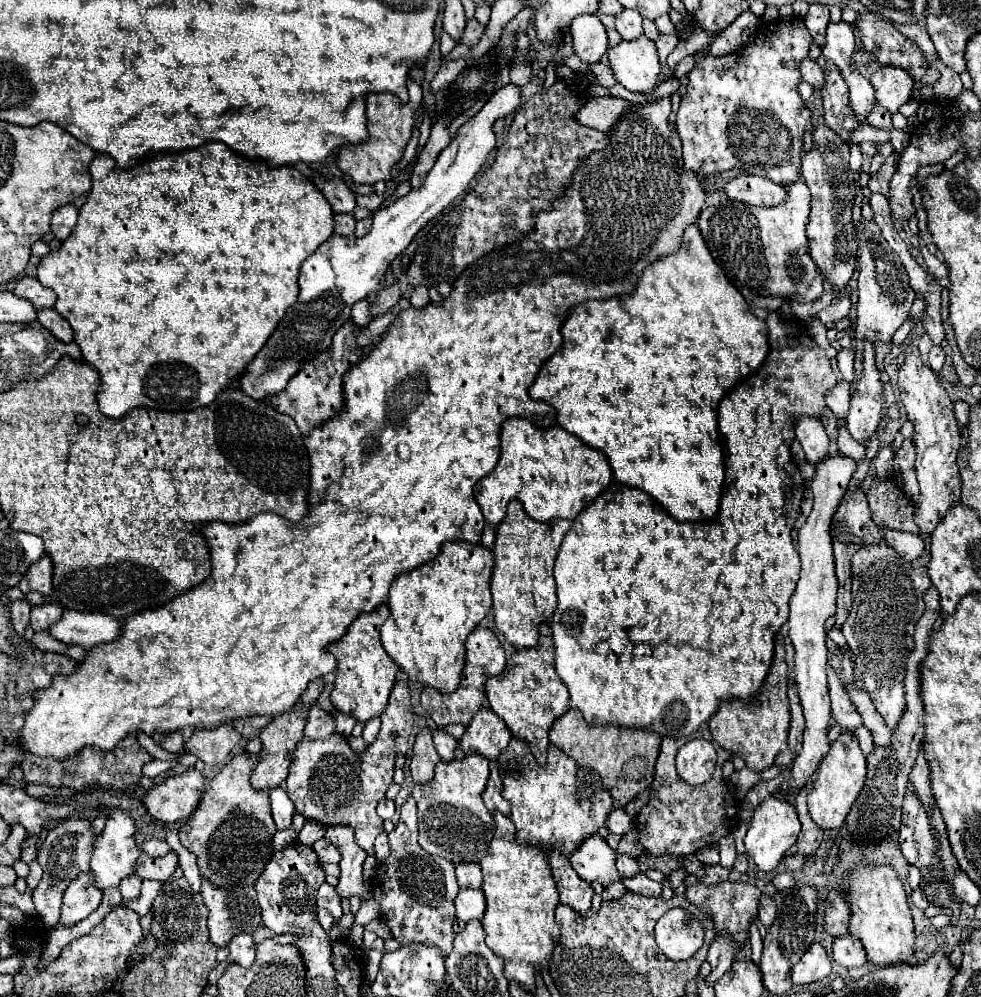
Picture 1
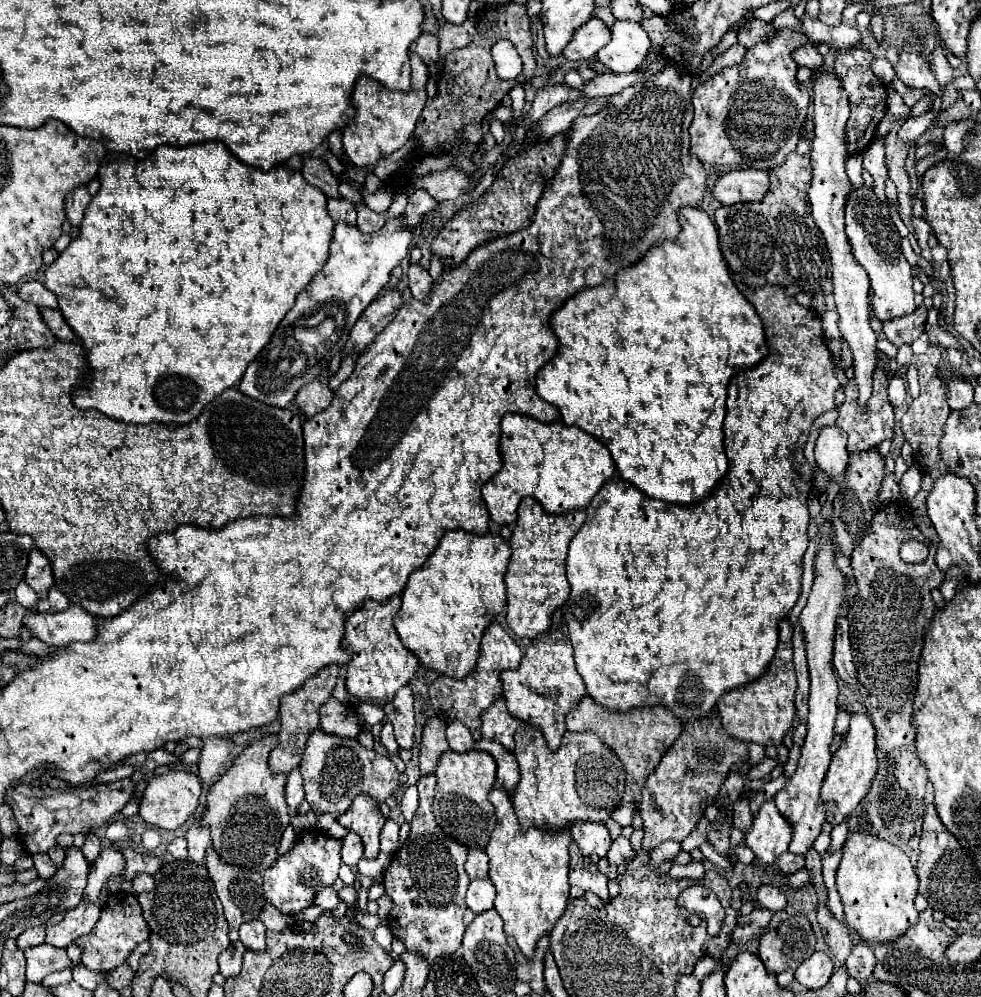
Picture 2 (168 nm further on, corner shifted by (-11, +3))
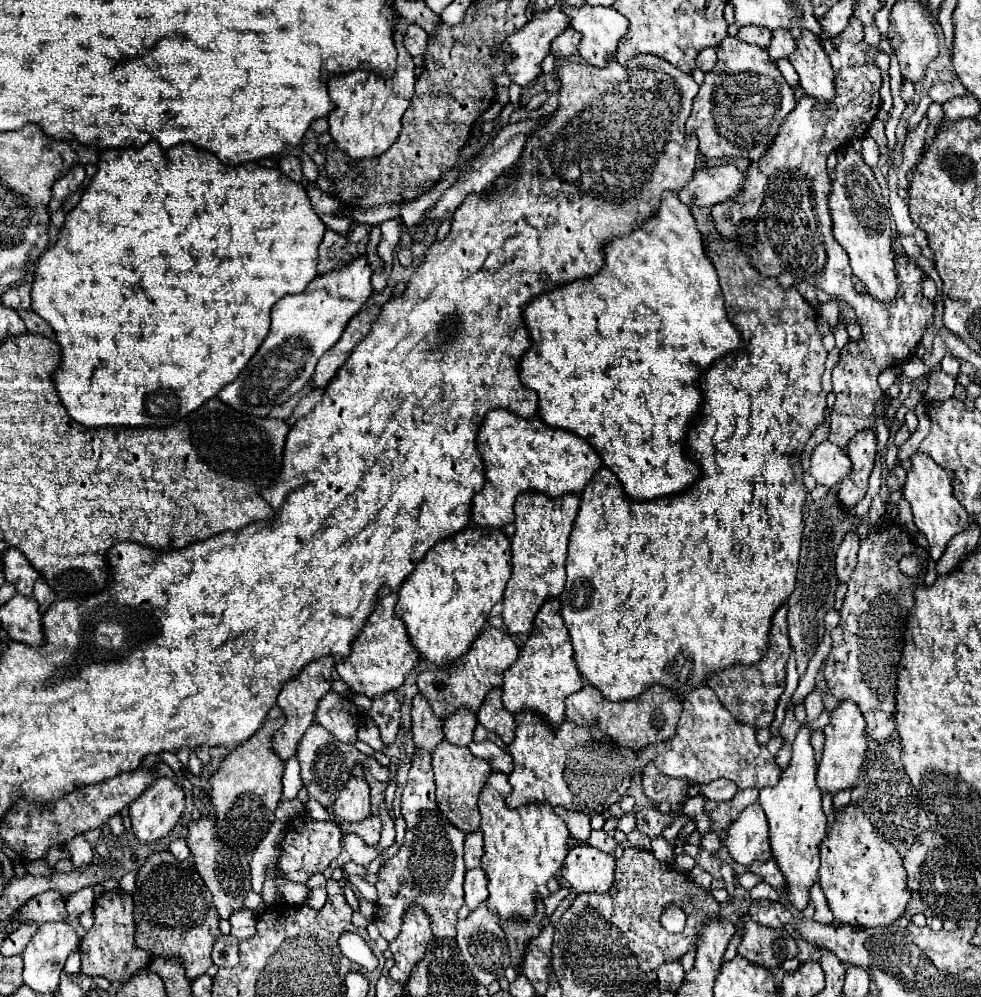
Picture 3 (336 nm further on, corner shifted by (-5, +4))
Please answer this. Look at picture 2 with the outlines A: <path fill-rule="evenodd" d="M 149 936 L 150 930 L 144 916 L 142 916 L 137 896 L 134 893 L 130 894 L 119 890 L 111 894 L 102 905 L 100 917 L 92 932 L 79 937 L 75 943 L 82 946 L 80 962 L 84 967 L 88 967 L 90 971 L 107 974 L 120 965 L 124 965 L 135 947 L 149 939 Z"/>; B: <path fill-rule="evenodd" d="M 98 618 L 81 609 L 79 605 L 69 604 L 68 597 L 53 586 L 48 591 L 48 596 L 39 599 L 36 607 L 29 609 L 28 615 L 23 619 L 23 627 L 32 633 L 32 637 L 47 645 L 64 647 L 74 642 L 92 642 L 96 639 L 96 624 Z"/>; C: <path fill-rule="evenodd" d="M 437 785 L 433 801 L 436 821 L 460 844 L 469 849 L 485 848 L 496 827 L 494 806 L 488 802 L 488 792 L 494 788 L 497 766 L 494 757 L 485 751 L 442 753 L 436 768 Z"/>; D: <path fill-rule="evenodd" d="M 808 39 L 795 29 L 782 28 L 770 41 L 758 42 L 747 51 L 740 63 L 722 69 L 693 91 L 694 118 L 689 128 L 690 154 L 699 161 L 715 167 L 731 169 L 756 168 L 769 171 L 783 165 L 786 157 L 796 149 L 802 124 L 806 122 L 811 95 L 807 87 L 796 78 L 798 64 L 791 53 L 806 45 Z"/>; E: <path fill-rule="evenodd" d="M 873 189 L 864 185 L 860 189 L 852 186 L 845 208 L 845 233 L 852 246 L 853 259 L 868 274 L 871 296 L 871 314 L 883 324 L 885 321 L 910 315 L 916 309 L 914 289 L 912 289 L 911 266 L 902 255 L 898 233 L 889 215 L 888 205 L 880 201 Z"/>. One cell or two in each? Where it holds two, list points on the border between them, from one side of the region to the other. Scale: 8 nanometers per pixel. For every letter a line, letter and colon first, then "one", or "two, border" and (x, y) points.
A: one
B: two, border (69, 605), (57, 612), (41, 611), (36, 608)
C: one
D: one
E: one

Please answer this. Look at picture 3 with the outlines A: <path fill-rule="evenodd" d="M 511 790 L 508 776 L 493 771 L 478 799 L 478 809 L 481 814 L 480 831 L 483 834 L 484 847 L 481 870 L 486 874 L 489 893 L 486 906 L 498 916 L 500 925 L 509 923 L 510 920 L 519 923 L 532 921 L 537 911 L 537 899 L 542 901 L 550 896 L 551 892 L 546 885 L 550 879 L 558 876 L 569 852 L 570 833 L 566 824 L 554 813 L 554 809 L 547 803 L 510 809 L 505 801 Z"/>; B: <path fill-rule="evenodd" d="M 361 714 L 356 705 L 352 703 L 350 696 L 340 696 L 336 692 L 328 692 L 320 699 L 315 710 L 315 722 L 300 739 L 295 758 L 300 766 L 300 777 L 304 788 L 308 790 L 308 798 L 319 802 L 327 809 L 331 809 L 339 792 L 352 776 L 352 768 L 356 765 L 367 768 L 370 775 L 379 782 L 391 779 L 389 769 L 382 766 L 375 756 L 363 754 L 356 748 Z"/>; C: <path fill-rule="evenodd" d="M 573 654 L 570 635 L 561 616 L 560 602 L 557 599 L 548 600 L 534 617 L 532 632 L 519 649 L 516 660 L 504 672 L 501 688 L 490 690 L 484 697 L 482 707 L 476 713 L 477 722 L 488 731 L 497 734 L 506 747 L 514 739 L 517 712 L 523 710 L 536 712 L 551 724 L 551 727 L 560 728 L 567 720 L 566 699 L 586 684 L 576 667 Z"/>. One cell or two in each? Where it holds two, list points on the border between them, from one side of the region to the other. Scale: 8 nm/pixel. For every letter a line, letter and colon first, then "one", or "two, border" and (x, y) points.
A: one
B: two, border (315, 721), (338, 739), (354, 744)
C: two, border (501, 688), (501, 701), (514, 715)

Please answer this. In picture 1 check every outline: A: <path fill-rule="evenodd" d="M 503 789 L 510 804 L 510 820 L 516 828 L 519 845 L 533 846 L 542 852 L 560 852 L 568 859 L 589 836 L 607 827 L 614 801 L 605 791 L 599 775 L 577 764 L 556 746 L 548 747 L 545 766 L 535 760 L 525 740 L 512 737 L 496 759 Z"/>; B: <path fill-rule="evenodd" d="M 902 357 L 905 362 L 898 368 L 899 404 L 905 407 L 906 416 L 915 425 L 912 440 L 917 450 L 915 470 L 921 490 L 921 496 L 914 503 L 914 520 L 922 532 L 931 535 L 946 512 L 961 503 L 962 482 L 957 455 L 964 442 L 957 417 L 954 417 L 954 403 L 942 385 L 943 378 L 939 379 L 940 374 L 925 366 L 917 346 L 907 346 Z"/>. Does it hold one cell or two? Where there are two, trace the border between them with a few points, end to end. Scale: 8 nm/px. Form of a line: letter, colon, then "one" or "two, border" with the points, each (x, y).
A: one
B: one

